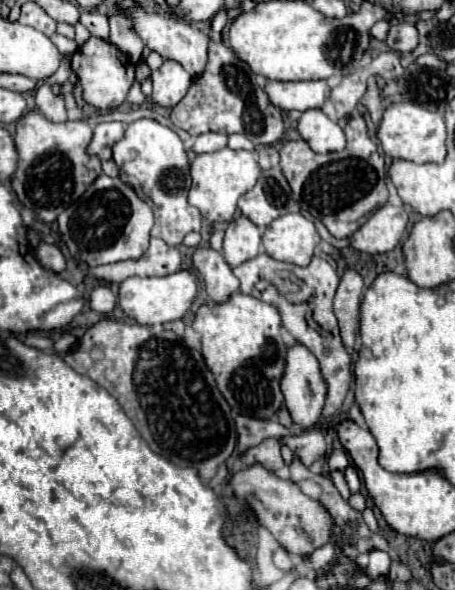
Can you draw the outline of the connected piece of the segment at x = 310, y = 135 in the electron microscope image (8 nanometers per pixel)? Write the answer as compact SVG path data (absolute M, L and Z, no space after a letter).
M318 108L302 112L296 128L300 136L310 144L310 148L318 154L340 152L346 146L342 128Z

